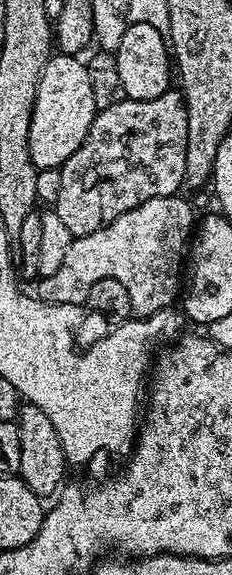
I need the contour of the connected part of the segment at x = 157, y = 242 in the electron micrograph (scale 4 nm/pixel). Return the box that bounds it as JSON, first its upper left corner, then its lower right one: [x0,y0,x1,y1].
[36,195,195,318]

